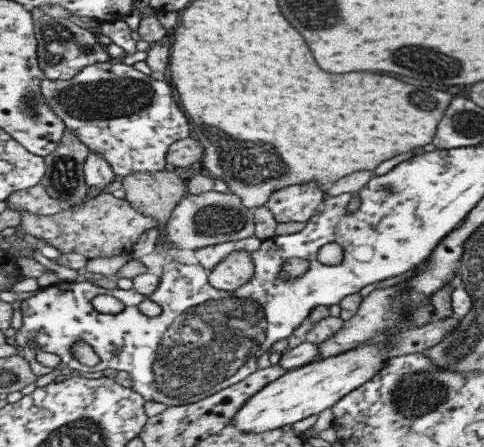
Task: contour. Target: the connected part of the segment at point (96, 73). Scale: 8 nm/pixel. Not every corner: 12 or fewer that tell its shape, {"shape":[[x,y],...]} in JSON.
{"shape":[[117,60],[40,96],[119,177],[189,136],[167,83]]}

